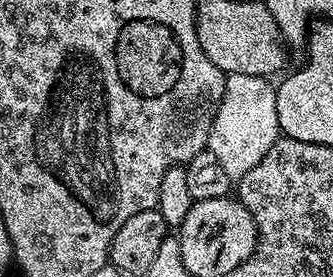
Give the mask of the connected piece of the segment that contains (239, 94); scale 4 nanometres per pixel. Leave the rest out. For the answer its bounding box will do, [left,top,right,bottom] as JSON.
[208,73,279,179]

